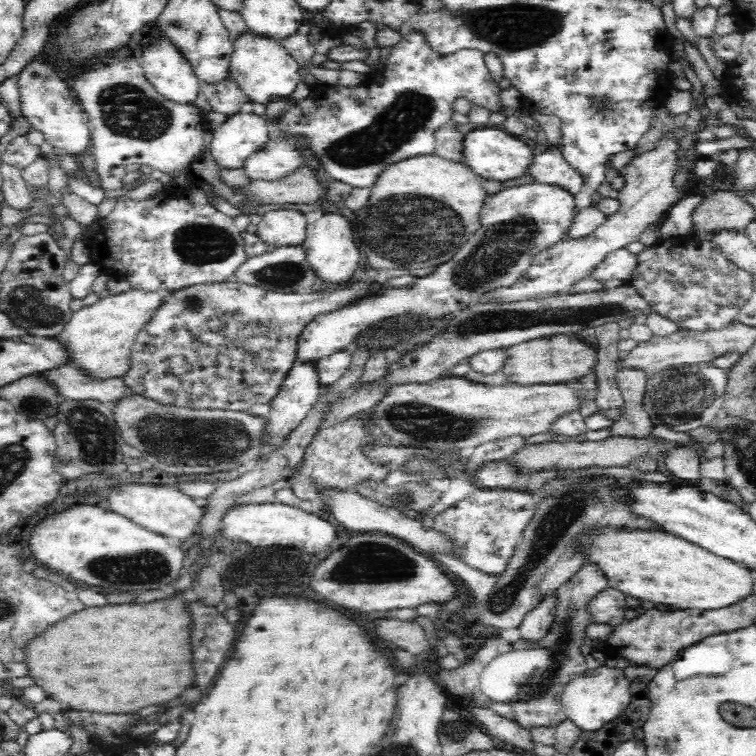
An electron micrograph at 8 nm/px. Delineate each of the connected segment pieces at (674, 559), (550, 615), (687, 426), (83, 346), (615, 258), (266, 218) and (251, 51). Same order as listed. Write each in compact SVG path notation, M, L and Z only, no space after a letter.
M626 529L604 531L595 538L590 560L602 567L602 571L606 573L610 581L610 587L617 588L625 595L633 596L641 601L660 602L670 607L675 605L680 609L720 610L744 600L753 593L754 582L750 578L752 572L748 568L742 568L732 560L716 556L689 540L666 533L661 529L656 531L626 531Z
M554 597L545 598L534 610L523 616L523 621L513 635L522 641L540 642L550 632L555 619L555 608Z
M713 361L697 365L683 365L658 373L647 380L644 395L645 411L656 426L665 426L676 432L687 433L708 424L723 406L727 385L727 370L718 368Z
M131 288L127 292L114 293L103 299L98 299L94 304L74 311L70 322L55 338L64 343L72 354L72 363L96 378L123 377L132 366L132 351L138 333L153 319L154 313L178 290L168 288L162 290L144 290Z
M623 247L608 252L587 275L594 280L598 280L598 282L602 282L602 284L615 278L626 282L632 274L634 266L636 266L636 255Z
M268 210L262 216L255 233L270 247L303 245L306 225L305 214L299 210Z
M251 33L234 42L234 52L229 64L229 75L238 83L250 103L266 107L276 102L288 101L300 84L300 67L295 58L274 40L262 39Z

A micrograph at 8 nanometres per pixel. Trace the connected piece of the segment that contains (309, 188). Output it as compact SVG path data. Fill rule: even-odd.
M302 167L276 182L257 180L251 186L255 198L266 203L314 204L324 194L328 185L318 178L318 172L309 167Z

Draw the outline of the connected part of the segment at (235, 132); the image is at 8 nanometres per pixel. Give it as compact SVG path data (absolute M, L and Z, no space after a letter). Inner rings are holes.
M236 113L213 131L210 158L224 170L243 169L246 159L268 142L266 118Z

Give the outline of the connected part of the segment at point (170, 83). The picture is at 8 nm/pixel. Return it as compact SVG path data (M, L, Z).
M158 39L142 52L141 67L144 77L159 96L179 106L194 106L201 92L201 81L194 74L190 63L178 52L178 49L164 39Z

